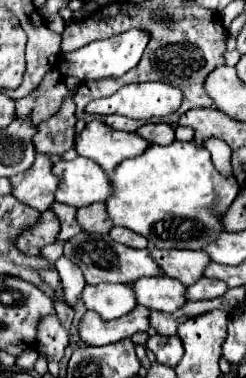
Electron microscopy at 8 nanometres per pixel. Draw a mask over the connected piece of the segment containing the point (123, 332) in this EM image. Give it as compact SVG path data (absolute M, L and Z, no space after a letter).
M136 306L132 312L116 320L104 320L96 312L86 312L80 322L80 338L90 346L104 346L122 338L130 338L136 332L150 330L150 310Z

